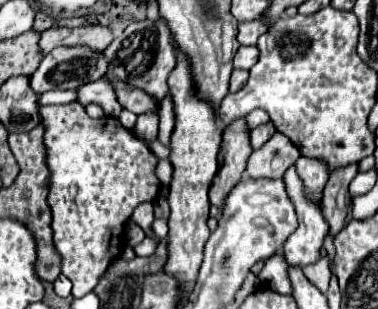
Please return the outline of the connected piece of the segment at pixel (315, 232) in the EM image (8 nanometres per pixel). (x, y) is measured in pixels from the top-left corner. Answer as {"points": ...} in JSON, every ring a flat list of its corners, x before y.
{"points":[[290,166,290,170,286,170,284,182,290,200,294,202,300,224,298,230,286,240,284,256,292,266,306,266,318,260,322,240,328,232,326,218,322,218,320,202,310,202,310,198,306,198,306,188,302,186,302,178,298,178,296,166]]}

